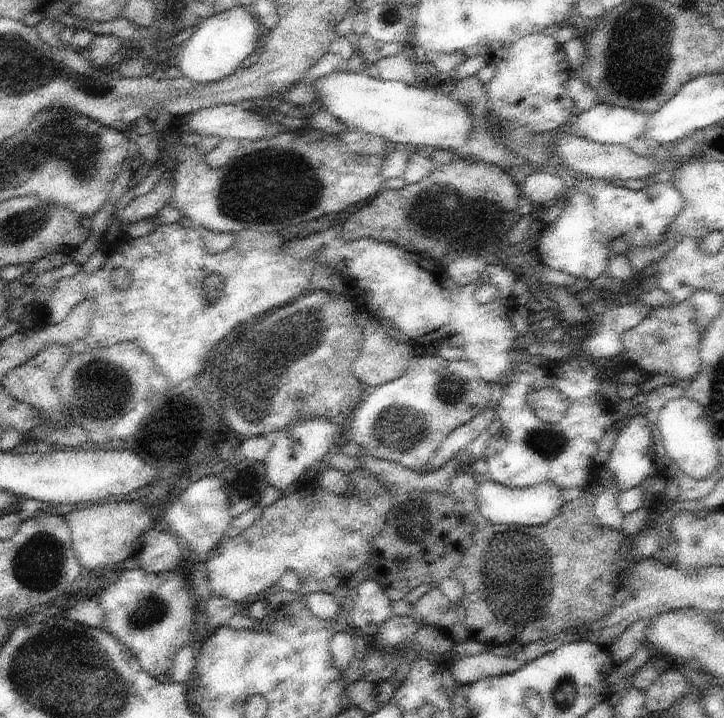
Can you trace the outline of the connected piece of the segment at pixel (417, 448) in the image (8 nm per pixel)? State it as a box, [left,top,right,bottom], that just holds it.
[346,345,491,473]

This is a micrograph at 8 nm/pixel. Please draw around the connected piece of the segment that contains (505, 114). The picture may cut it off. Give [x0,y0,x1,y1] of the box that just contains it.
[485,32,574,134]

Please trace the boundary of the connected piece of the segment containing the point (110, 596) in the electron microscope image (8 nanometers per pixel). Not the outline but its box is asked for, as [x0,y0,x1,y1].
[97,556,197,678]

